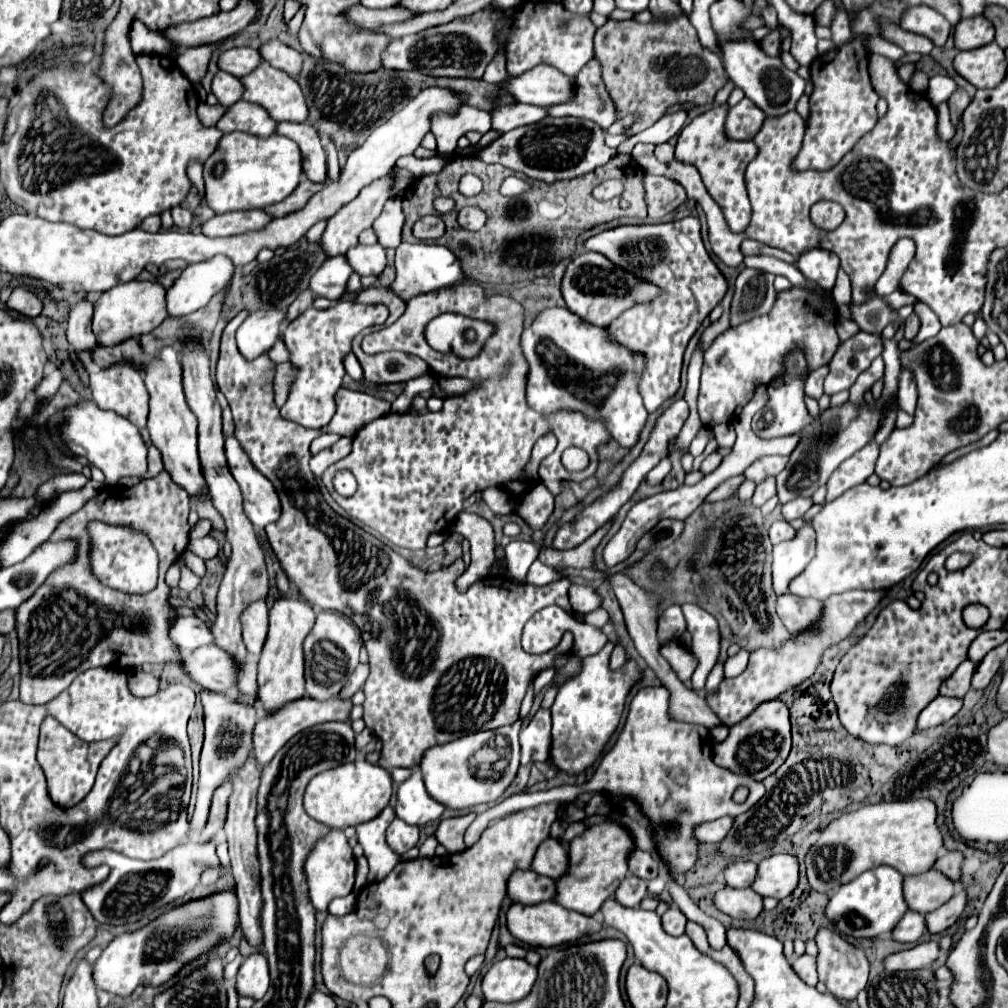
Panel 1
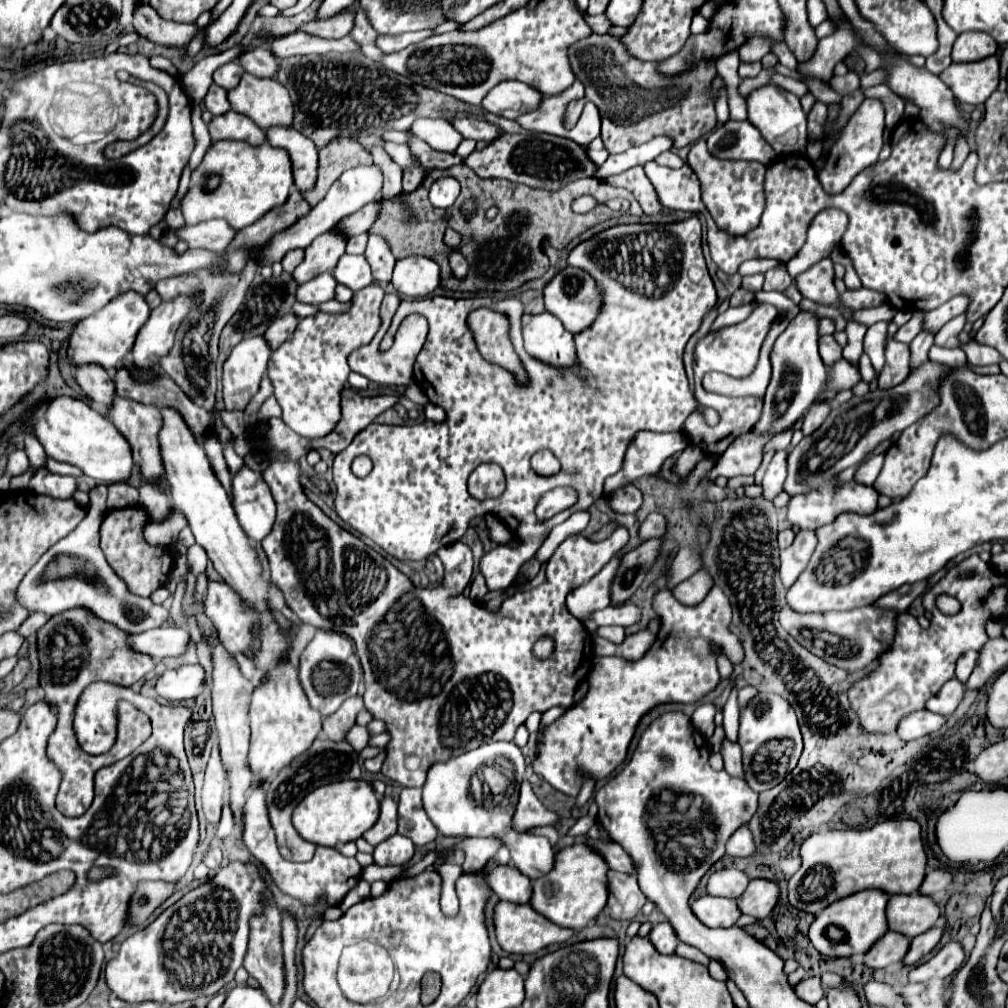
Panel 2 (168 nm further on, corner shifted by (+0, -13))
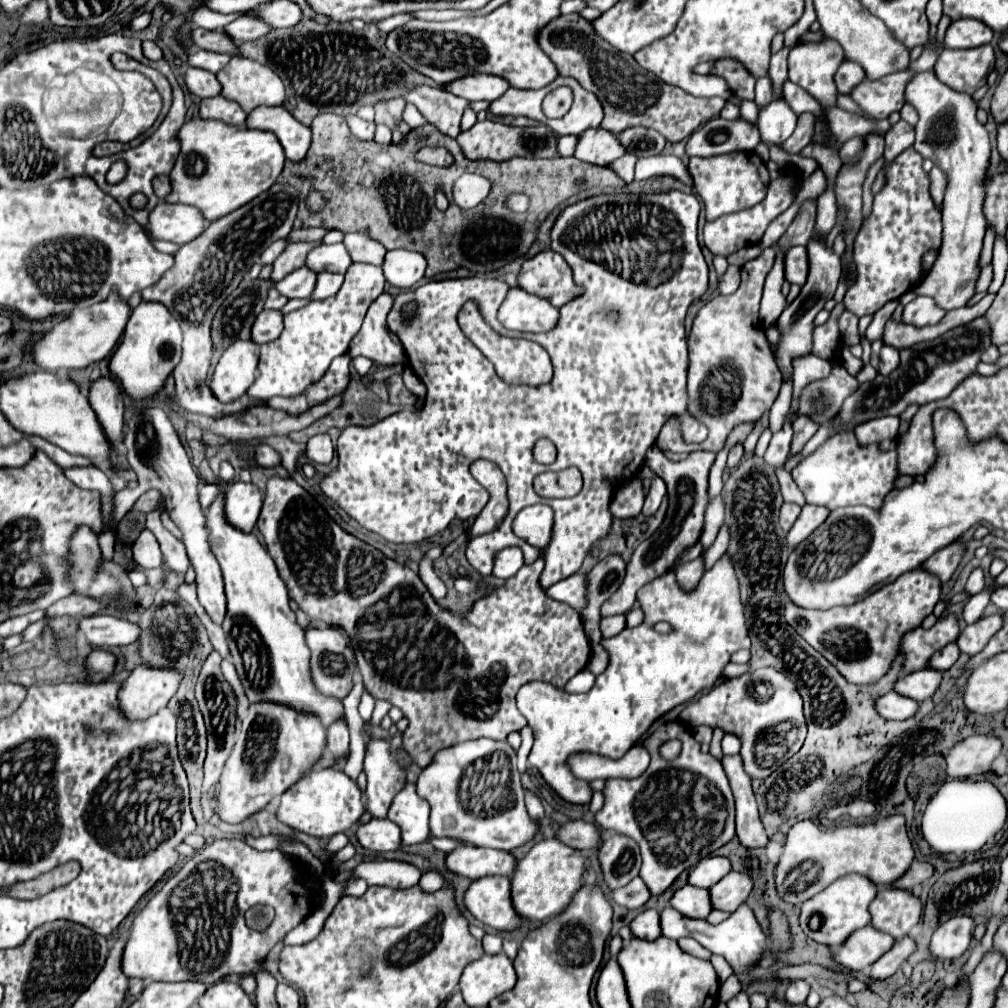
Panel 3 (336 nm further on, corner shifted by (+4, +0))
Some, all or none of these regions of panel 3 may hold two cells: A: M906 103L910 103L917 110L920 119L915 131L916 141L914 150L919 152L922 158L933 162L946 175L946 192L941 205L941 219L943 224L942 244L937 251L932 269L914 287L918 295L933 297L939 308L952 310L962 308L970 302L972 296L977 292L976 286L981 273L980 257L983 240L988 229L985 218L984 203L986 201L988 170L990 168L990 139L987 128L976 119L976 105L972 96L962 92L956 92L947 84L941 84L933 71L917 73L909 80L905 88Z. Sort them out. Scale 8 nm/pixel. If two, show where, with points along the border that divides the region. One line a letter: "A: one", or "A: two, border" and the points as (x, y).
A: one

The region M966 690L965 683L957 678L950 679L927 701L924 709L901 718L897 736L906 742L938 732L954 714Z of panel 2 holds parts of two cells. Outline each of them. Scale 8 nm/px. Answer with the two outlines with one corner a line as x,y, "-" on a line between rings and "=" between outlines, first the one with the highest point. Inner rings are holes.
957,678
950,679
946,684
937,691
930,700
927,701
925,709
949,718
956,711
960,701
964,699
964,692
967,690
965,683
957,680
=
924,708
901,718
900,725
897,726
897,736
905,742
919,739
938,732
939,729
943,728
946,720
947,717
937,715

